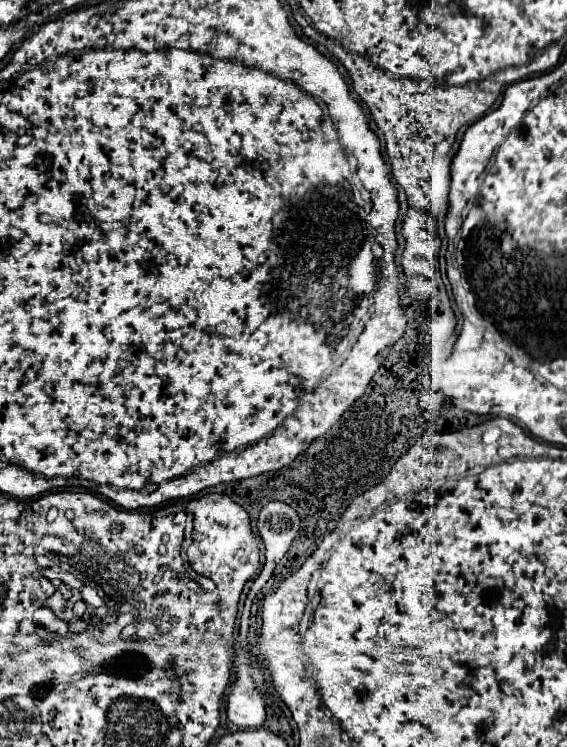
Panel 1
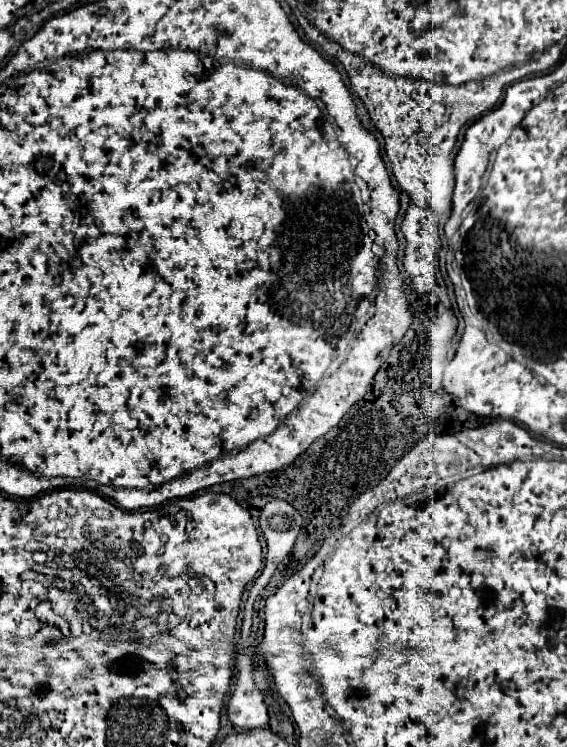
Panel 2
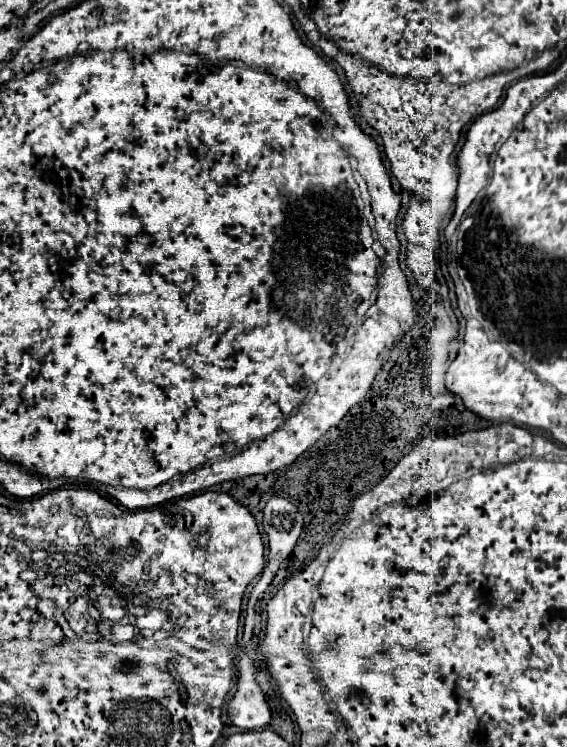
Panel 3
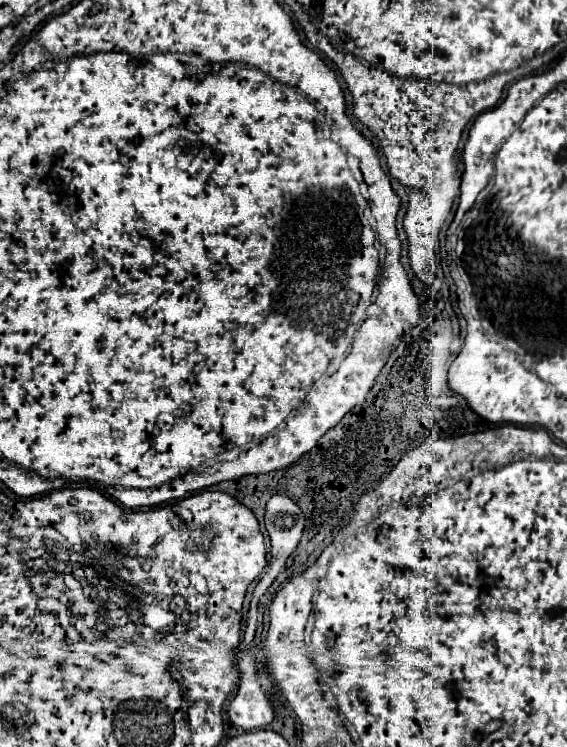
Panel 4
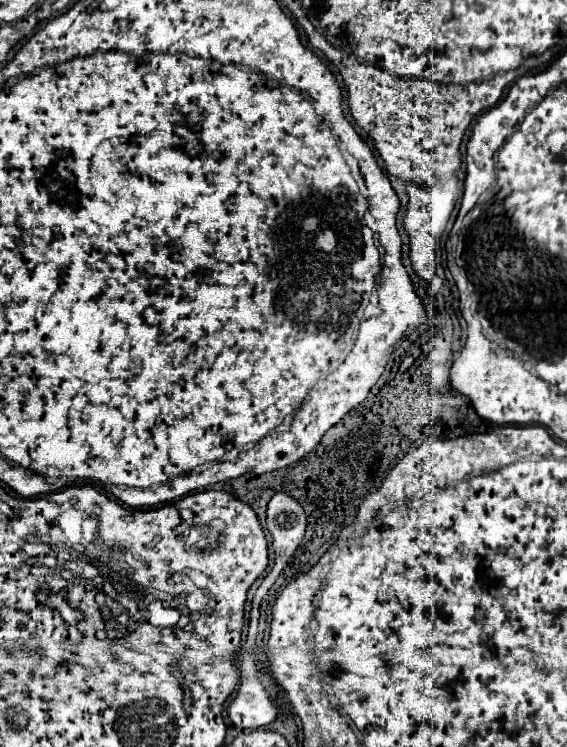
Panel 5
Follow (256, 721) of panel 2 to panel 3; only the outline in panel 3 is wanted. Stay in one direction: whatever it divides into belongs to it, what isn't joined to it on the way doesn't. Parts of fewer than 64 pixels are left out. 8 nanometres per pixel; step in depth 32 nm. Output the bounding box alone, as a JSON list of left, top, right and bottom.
[228,672,270,730]

